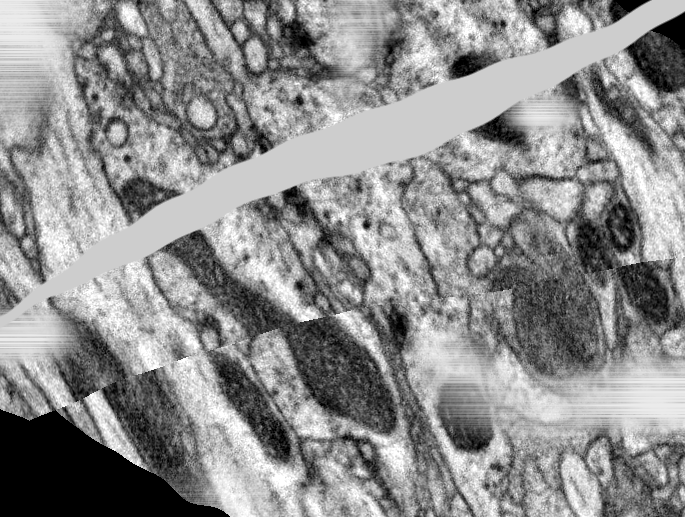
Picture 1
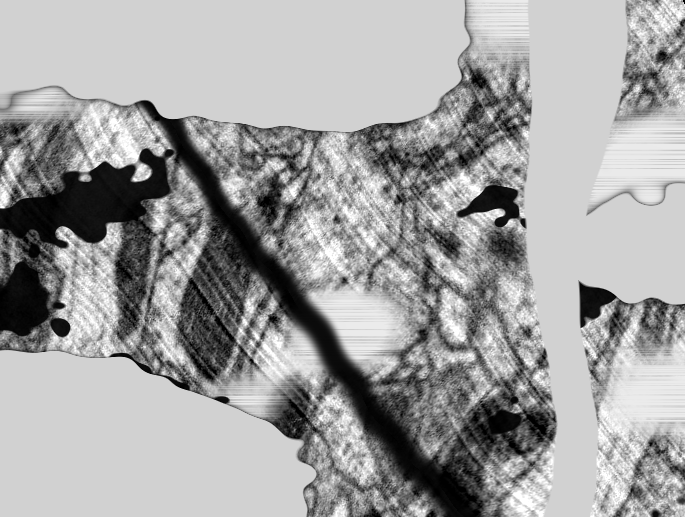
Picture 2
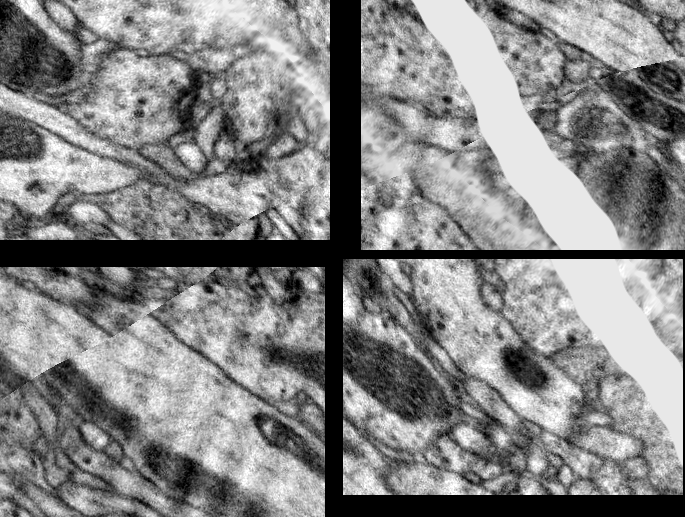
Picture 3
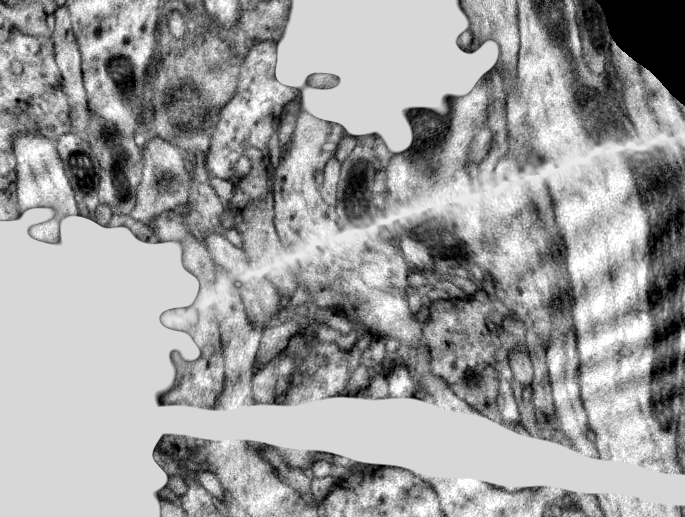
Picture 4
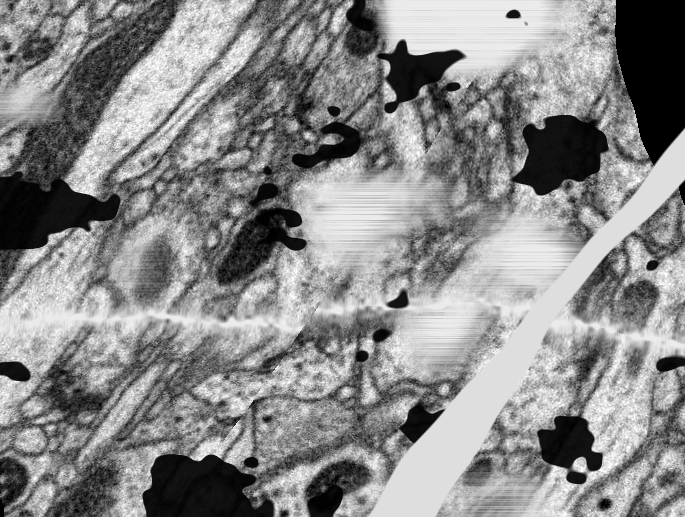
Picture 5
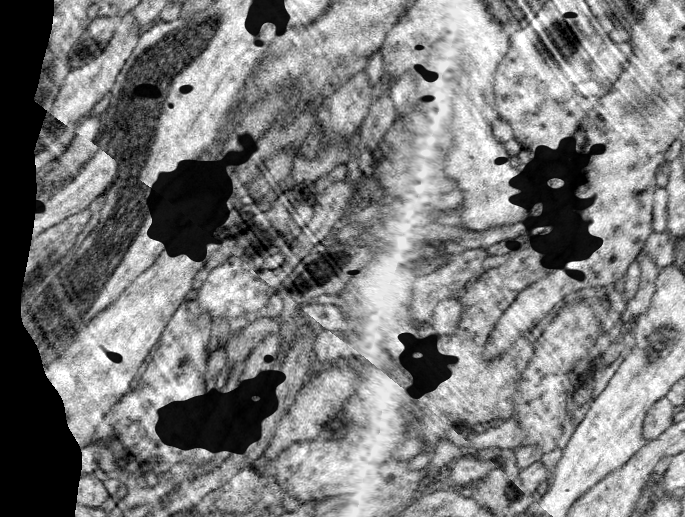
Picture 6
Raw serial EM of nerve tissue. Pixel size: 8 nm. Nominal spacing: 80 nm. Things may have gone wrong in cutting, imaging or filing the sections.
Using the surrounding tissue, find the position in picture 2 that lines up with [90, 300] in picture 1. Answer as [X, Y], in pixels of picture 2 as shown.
[110, 136]

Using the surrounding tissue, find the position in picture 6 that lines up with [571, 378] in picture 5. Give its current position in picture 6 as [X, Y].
[571, 399]

